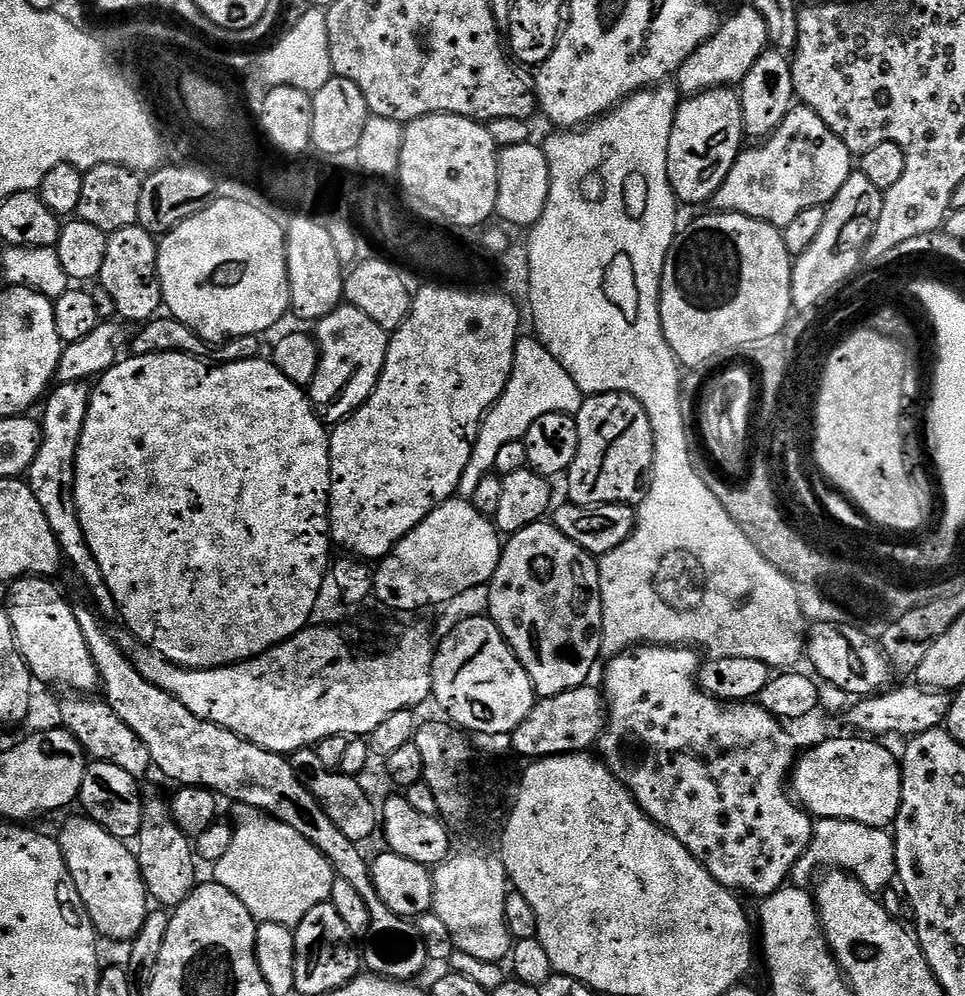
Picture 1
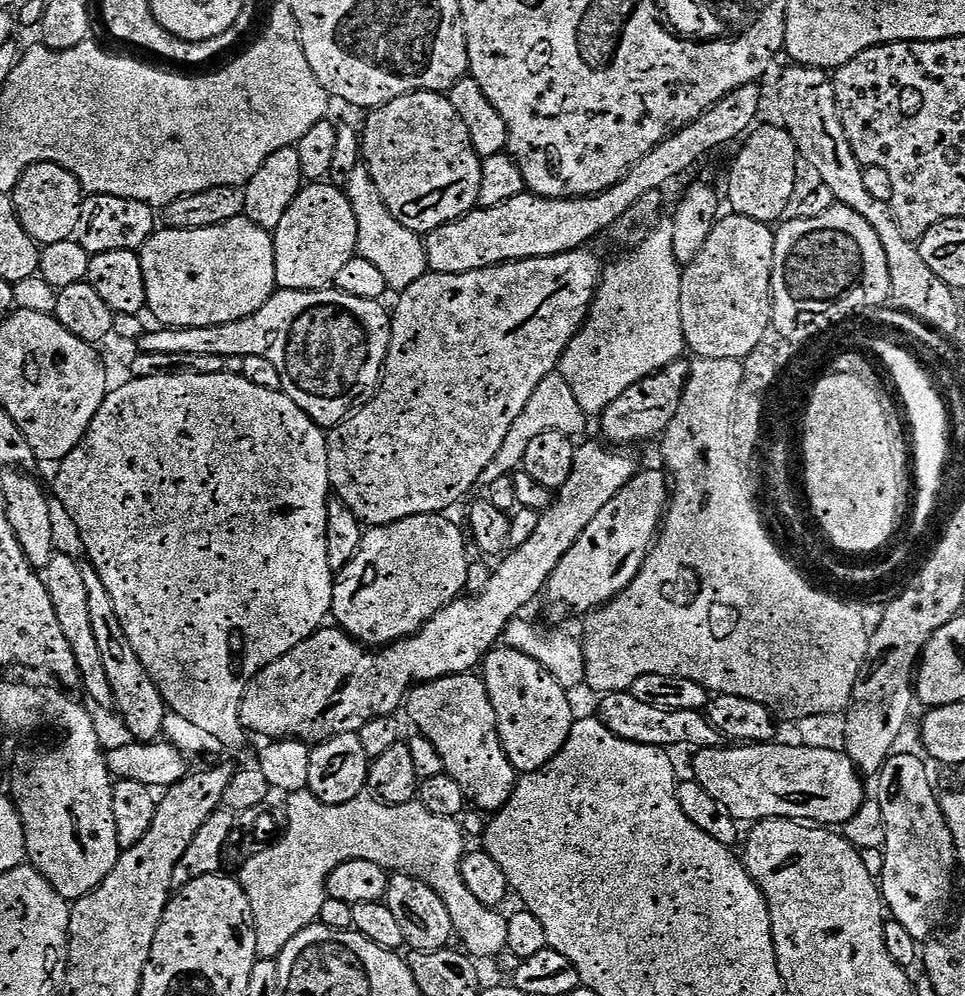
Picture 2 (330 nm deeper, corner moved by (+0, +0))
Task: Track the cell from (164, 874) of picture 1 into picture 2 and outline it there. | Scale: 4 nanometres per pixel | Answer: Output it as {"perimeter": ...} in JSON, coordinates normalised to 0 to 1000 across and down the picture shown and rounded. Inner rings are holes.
{"perimeter":[[[65,552],[54,555],[52,568],[44,572],[46,587],[52,596],[52,604],[56,604],[56,616],[60,616],[60,624],[64,628],[64,635],[77,653],[79,668],[83,673],[85,689],[104,707],[117,706],[114,683],[106,669],[106,653],[102,653],[102,645],[97,641],[97,629],[93,629],[93,608],[89,604],[89,580],[87,570],[75,558],[69,558]]]}

